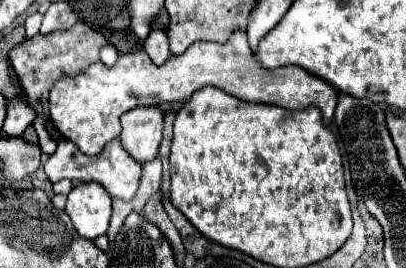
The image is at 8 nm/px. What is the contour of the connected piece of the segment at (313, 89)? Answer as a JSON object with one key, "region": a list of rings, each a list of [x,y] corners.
{"region":[[[237,29],[231,33],[229,41],[219,45],[219,43],[205,43],[197,41],[193,43],[185,53],[181,55],[171,55],[161,67],[153,65],[153,61],[145,55],[145,51],[137,53],[123,53],[119,55],[117,63],[107,67],[101,61],[93,63],[87,71],[83,71],[77,77],[63,77],[57,85],[53,85],[49,93],[49,111],[51,111],[51,121],[55,129],[69,141],[73,141],[85,155],[97,155],[103,145],[111,139],[117,139],[121,133],[120,117],[135,107],[157,107],[163,103],[177,103],[177,101],[187,101],[195,91],[201,87],[213,85],[237,99],[243,101],[255,101],[255,103],[271,103],[279,105],[285,109],[305,109],[307,105],[315,105],[323,113],[323,123],[329,125],[337,107],[337,95],[339,91],[329,85],[327,81],[319,79],[317,75],[311,75],[303,67],[297,65],[287,65],[281,69],[263,69],[253,57],[251,57],[251,47],[245,39],[245,31]]]}

